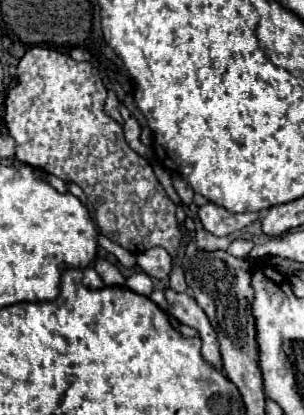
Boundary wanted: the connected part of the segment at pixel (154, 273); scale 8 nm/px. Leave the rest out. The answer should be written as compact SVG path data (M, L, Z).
M154 247L138 254L138 266L140 266L148 276L158 278L158 280L166 280L168 274L170 274L170 270L160 270L160 259L163 259L163 256L166 257L166 254L163 254L166 252L160 251L162 249L164 248Z

